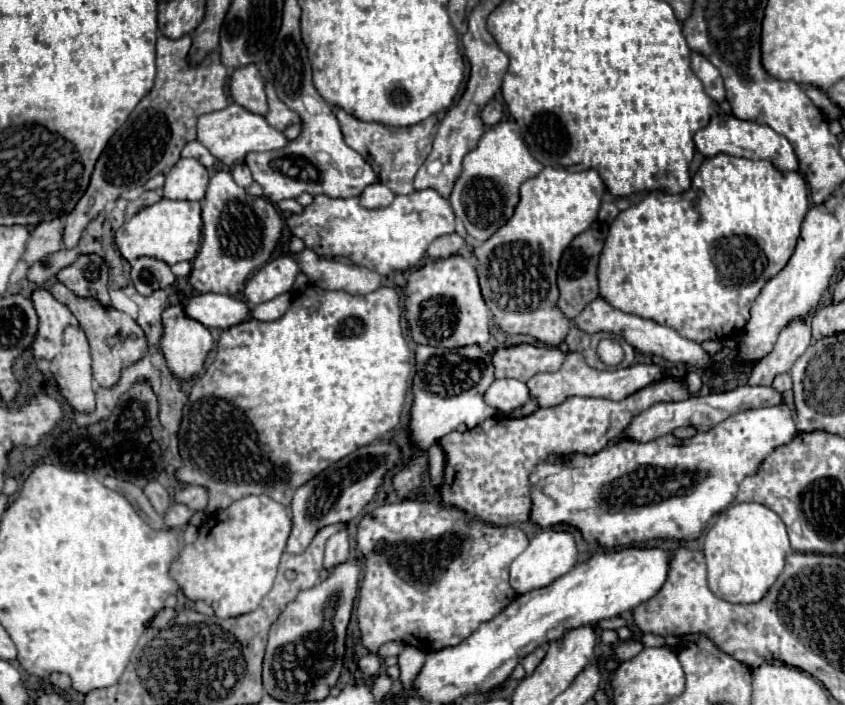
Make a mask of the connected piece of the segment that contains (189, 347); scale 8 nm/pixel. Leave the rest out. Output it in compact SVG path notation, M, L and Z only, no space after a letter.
M178 303L174 307L168 307L162 315L162 321L164 321L164 337L160 341L160 347L164 351L164 357L166 357L166 363L168 363L170 371L178 379L186 379L190 375L200 373L204 369L204 361L206 361L208 353L214 347L214 339L212 339L212 333L208 331L208 327L204 327L196 319L190 319L186 315L182 303Z

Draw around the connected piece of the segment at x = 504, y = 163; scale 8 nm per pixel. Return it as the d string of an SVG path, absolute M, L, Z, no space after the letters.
M500 121L488 127L478 147L464 157L462 175L458 177L450 195L450 205L456 217L462 219L468 235L480 243L492 237L512 217L520 199L520 185L540 171L542 165L524 145L516 121Z

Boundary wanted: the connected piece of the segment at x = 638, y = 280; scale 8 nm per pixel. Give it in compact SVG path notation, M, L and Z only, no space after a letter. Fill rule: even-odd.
M724 153L708 157L696 171L690 191L678 195L678 199L664 199L664 193L650 191L638 205L628 207L612 221L604 249L600 253L600 261L598 261L600 297L624 313L634 313L638 317L652 319L660 325L668 325L668 327L676 329L682 337L688 337L690 341L696 341L696 343L702 343L708 339L726 339L730 335L736 335L748 323L750 305L760 295L766 281L772 279L776 273L780 273L784 269L784 265L788 263L790 255L794 253L796 241L800 237L800 225L802 225L806 211L808 211L808 187L800 173L782 173L782 171L774 169L774 165L770 161L750 161L750 159L740 159L740 157L728 157ZM700 193L704 193L704 197L710 205L708 209L702 209L702 207L698 209L698 199L702 197Z

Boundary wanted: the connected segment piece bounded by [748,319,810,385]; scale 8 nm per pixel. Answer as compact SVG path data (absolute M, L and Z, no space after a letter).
M792 321L782 331L770 355L760 359L750 373L748 385L772 385L774 377L788 371L790 361L796 361L810 345L810 325L806 321Z

